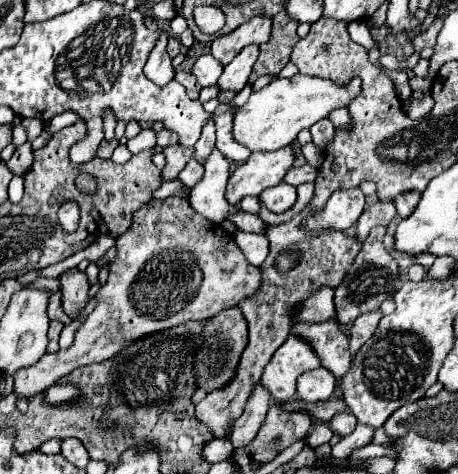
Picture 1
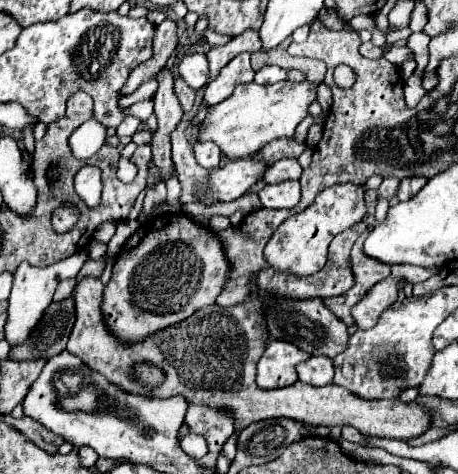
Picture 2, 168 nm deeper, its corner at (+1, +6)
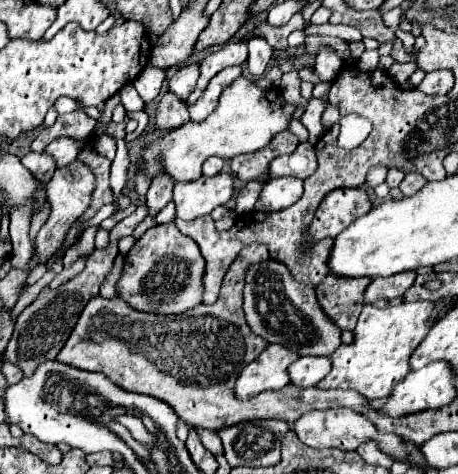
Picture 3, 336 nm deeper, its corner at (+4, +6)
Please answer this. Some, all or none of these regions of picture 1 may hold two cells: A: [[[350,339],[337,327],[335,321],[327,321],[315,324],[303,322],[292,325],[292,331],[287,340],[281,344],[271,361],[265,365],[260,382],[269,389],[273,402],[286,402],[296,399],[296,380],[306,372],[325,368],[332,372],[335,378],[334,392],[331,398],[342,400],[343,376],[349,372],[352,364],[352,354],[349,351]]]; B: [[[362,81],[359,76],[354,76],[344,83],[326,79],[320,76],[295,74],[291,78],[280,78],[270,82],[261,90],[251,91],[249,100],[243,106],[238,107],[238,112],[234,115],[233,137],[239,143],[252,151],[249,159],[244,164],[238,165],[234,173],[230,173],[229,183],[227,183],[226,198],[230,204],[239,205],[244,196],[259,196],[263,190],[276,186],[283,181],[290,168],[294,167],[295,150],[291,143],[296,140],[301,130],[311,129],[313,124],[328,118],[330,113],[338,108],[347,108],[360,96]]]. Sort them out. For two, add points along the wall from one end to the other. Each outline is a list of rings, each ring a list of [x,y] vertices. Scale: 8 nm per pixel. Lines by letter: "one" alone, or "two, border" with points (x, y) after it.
A: two, border (291, 332), (302, 336), (313, 347), (314, 353), (320, 359), (322, 366)
B: two, border (289, 145), (287, 144), (269, 151), (256, 150), (252, 152)

